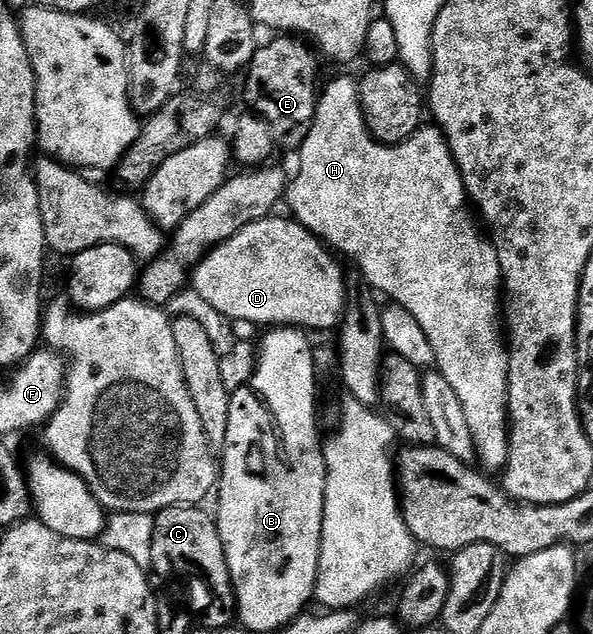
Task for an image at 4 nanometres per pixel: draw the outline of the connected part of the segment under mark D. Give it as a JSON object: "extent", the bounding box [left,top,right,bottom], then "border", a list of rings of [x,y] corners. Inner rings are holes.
{"extent":[192,217,348,333],"border":[[[267,217],[252,225],[244,225],[244,229],[236,233],[236,237],[209,251],[192,272],[192,290],[230,321],[239,319],[242,323],[297,327],[310,333],[333,332],[341,328],[342,319],[346,316],[348,282],[346,283],[341,269],[338,268],[339,260],[308,228],[302,227],[293,218],[278,218]]]}

